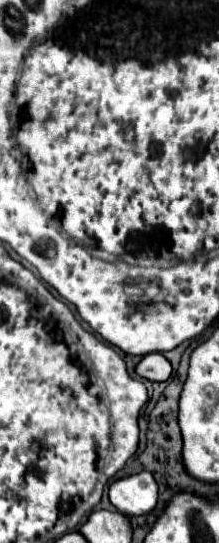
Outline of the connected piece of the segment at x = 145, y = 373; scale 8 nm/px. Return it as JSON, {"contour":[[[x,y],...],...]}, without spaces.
{"contour":[[[150,353],[138,363],[136,373],[150,381],[166,381],[172,375],[172,365],[162,353]]]}

